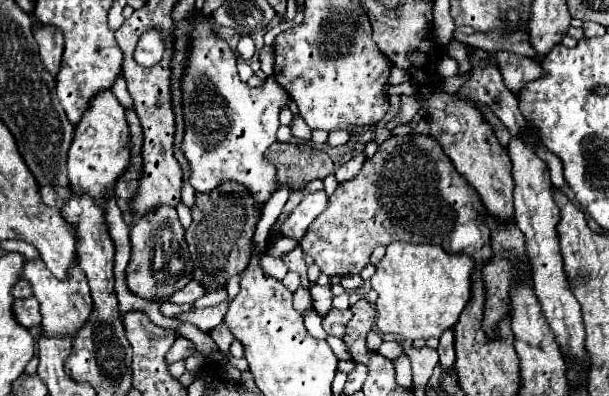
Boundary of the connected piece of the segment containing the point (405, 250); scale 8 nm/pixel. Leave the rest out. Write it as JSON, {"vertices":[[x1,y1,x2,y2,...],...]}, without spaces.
{"vertices":[[390,243,370,279,372,289,378,293,376,327,382,333,394,333,410,341,440,337,454,327,460,313,468,307,474,271,476,261,472,257,446,253,440,245]]}

